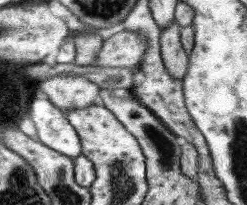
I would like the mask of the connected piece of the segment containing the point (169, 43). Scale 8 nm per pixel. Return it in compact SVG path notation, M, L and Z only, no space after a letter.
M176 21L166 27L161 33L161 54L166 68L175 79L182 79L190 66L189 55L184 50L181 29L183 26Z

